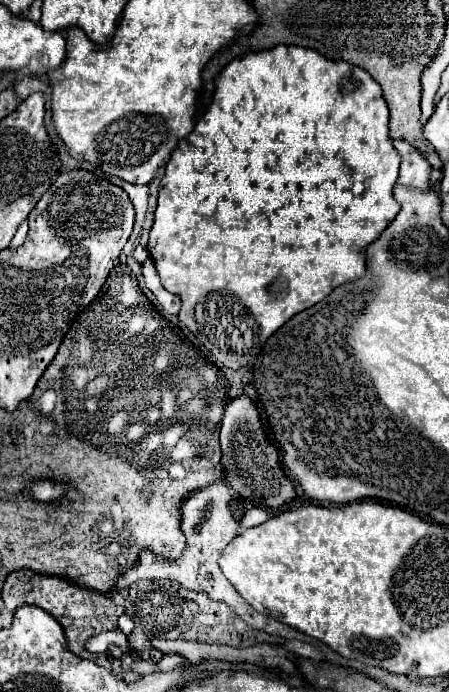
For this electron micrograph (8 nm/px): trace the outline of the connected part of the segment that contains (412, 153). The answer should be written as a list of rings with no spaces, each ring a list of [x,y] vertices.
[[[393,139],[393,147],[401,155],[401,169],[397,183],[417,189],[431,189],[429,185],[431,165],[425,161],[425,157],[403,139]]]

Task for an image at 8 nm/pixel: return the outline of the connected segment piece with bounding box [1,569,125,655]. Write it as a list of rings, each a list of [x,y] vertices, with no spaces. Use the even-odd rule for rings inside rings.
[[[19,569],[19,571],[13,571],[11,575],[7,575],[1,597],[9,611],[19,609],[21,605],[35,605],[35,607],[41,607],[43,611],[47,611],[49,615],[53,615],[65,631],[69,651],[73,651],[75,655],[81,655],[85,651],[83,645],[89,637],[99,635],[103,631],[117,629],[117,619],[125,611],[123,597],[117,591],[97,593],[97,591],[89,591],[85,587],[73,585],[71,581],[67,581],[63,577],[41,575],[41,573],[33,573],[29,569]]]

